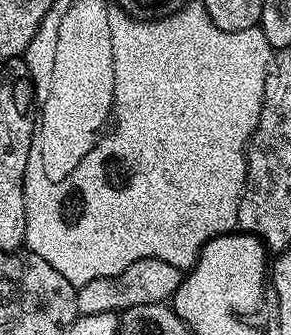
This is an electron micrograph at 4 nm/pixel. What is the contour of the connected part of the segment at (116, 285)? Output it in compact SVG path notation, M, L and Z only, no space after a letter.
M153 257L138 259L138 263L130 263L130 267L126 267L126 271L118 275L90 279L90 283L79 286L76 291L76 312L80 315L119 314L130 307L163 305L171 302L182 282L184 273L174 267L174 263L166 263L166 259Z

